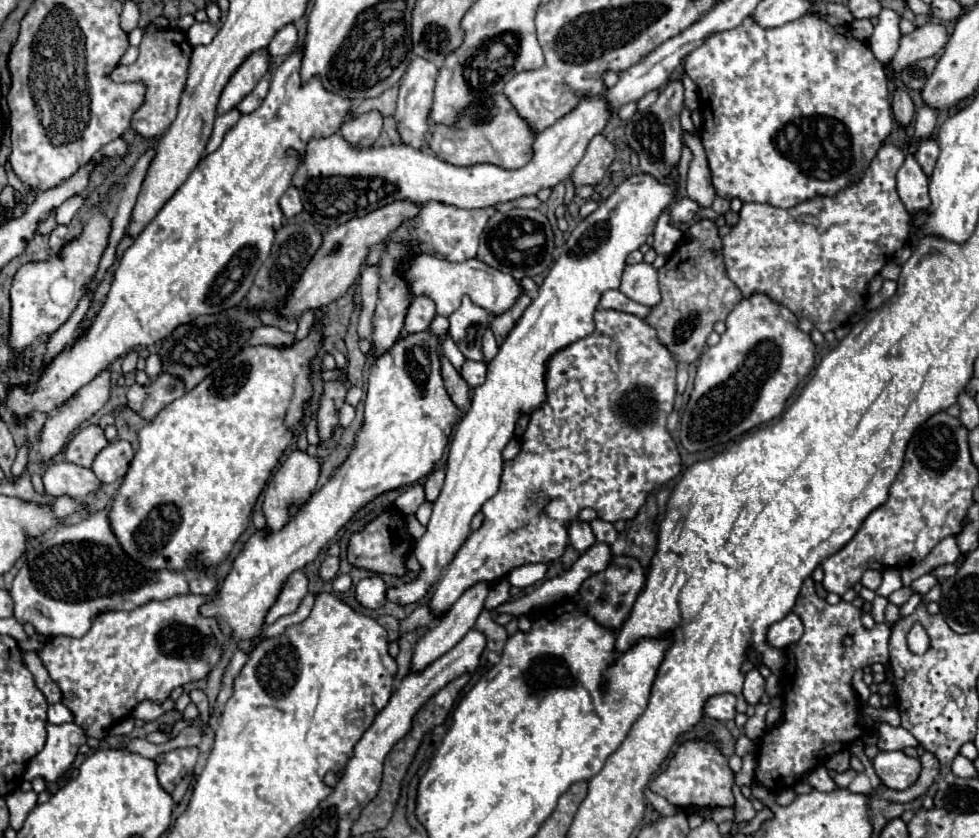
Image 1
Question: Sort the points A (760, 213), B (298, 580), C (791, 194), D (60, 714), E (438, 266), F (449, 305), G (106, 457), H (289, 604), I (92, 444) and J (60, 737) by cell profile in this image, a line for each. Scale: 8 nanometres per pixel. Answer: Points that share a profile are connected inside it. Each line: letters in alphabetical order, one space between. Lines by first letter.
A
B H
C
D
E F
G
I
J

